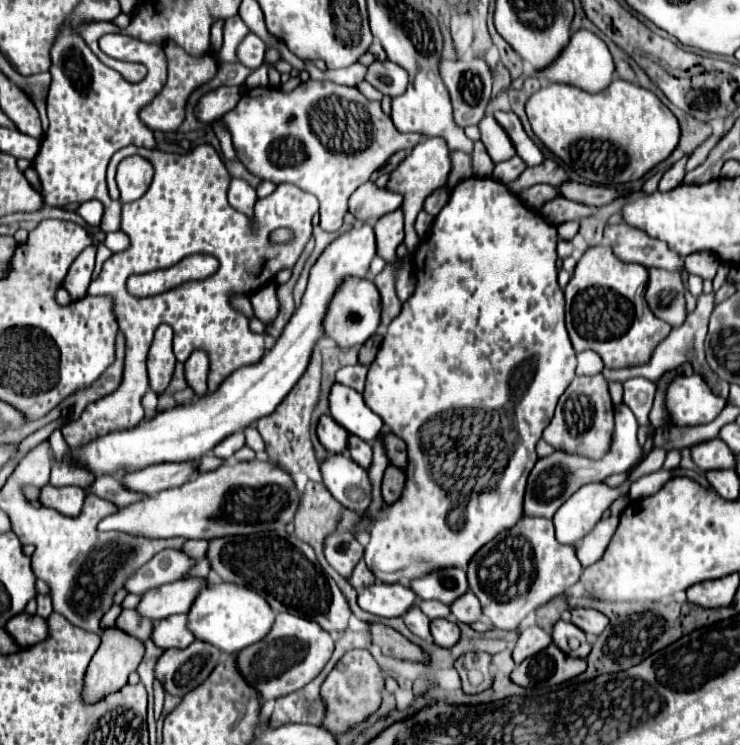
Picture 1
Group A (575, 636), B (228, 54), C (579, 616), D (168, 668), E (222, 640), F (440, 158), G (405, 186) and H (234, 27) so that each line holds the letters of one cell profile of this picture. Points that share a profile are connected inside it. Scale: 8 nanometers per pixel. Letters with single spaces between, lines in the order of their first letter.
A
B H
C
D
E
F G

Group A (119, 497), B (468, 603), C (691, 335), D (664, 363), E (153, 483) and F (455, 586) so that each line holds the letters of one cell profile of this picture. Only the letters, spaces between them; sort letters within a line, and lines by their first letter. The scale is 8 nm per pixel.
A
B
C D
E
F

